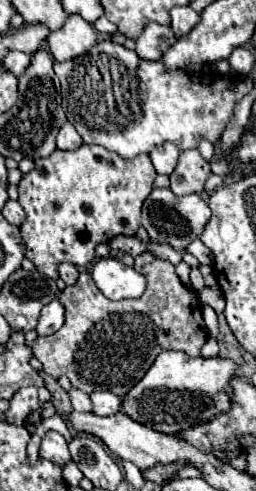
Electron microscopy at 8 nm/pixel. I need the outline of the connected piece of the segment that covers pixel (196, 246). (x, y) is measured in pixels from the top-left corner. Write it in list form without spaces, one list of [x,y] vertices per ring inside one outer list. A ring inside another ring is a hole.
[[[194,239],[194,241],[186,247],[186,253],[192,253],[200,263],[210,263],[210,261],[212,261],[208,247],[206,247],[200,239]]]

